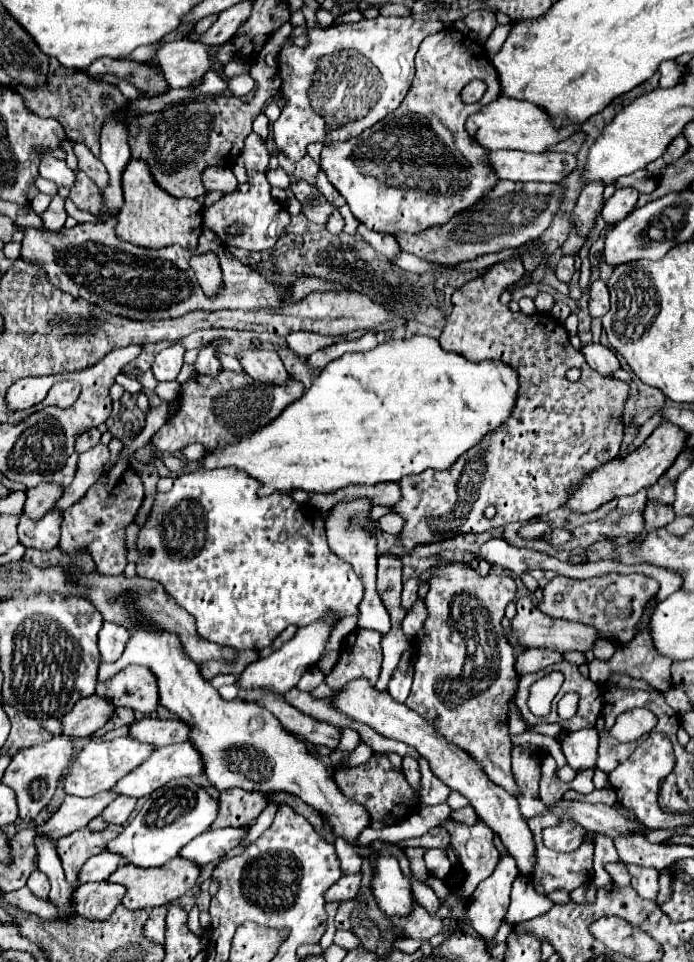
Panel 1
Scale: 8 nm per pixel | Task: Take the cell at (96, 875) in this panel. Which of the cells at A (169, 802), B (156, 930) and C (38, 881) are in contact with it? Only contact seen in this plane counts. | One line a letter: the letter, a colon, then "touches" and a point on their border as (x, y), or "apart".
A: touches (114, 855)
B: apart
C: apart

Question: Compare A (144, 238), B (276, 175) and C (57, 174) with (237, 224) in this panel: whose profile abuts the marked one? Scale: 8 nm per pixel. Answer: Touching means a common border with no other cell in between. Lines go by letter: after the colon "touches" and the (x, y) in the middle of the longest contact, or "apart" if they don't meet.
A: touches (203, 217)
B: touches (266, 177)
C: apart

